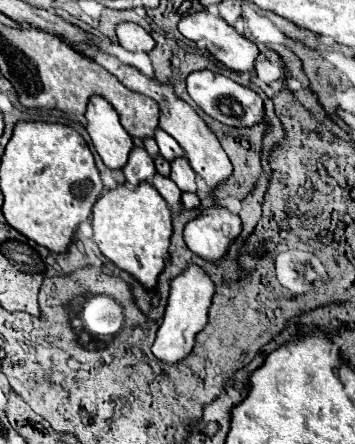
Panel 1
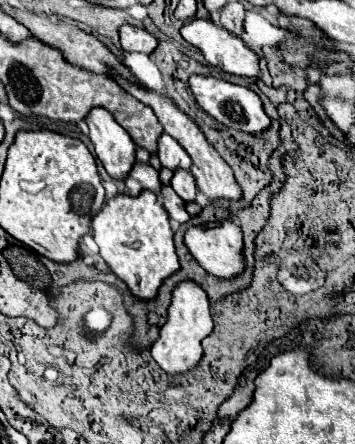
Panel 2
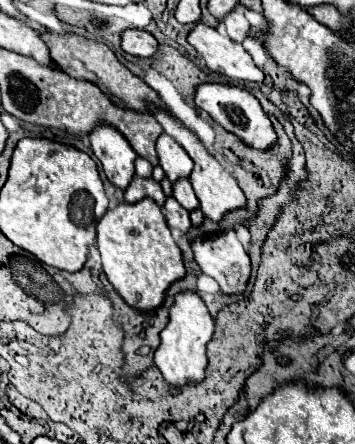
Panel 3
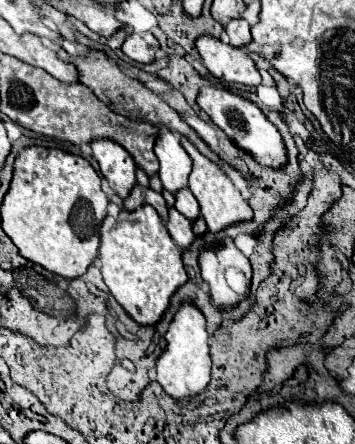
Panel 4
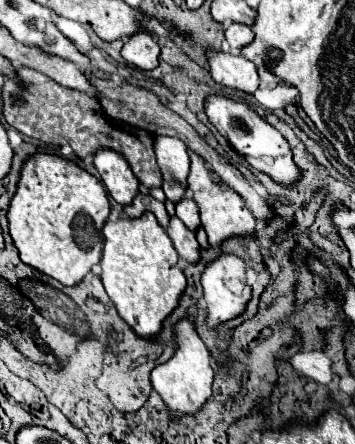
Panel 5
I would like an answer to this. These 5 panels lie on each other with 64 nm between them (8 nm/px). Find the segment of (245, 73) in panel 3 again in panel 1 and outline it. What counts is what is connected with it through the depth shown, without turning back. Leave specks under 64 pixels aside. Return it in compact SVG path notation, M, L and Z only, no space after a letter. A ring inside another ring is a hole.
M196 12L196 14L186 14L180 18L178 30L184 38L192 40L192 42L202 42L206 46L206 50L212 54L212 58L216 62L222 62L228 70L234 72L252 72L256 58L258 58L258 48L256 44L252 44L250 40L246 40L244 36L240 36L232 26L228 26L220 16L212 16L210 12Z

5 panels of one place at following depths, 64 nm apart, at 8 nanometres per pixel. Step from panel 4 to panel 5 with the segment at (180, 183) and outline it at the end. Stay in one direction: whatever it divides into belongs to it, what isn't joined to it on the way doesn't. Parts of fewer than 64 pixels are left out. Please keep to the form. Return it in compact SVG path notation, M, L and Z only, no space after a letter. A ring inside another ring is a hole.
M156 136L154 138L154 152L158 166L164 176L164 194L166 198L176 204L180 202L180 196L186 192L186 176L188 176L188 148L182 140L170 138L170 136Z

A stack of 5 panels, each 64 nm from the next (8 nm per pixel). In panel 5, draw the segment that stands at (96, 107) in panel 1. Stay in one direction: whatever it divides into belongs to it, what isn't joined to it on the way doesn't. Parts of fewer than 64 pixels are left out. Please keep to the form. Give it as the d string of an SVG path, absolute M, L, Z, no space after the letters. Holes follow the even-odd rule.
M100 150L94 156L94 166L102 178L102 184L106 186L108 194L120 204L130 206L134 196L138 194L138 180L128 168L128 162L110 150Z

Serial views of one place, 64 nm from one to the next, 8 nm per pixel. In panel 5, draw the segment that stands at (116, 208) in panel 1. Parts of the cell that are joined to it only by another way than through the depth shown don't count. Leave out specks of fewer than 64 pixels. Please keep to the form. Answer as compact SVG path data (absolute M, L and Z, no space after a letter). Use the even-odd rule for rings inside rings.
M146 212L142 218L118 222L106 222L102 228L104 252L102 252L102 284L118 312L118 316L134 330L142 340L156 340L162 330L162 322L178 308L180 296L186 290L186 276L180 268L180 258L160 228L154 214Z

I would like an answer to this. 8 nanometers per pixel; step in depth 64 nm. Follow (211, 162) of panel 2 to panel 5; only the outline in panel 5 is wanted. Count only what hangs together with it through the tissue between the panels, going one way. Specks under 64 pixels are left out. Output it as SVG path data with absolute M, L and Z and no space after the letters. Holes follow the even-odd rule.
M190 152L190 174L188 174L188 190L194 198L194 202L200 208L200 220L202 220L202 228L208 234L208 242L214 248L220 248L220 244L232 236L250 236L256 238L256 220L252 216L252 212L246 208L244 200L232 192L226 184L218 186L212 182L212 174L208 172L204 160L196 154Z

